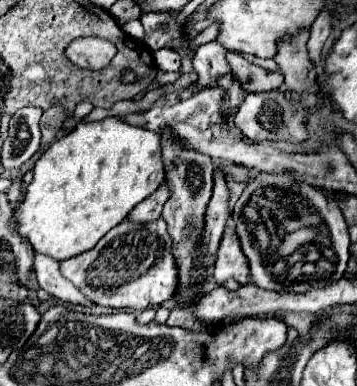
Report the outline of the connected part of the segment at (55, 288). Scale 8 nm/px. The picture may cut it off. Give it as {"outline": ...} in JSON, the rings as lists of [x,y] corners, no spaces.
{"outline":[[[35,254],[35,274],[37,274],[39,286],[45,292],[49,292],[51,296],[55,296],[55,298],[59,298],[63,302],[71,302],[71,304],[93,306],[93,302],[89,302],[67,278],[61,276],[57,260],[53,260],[49,256]]]}

